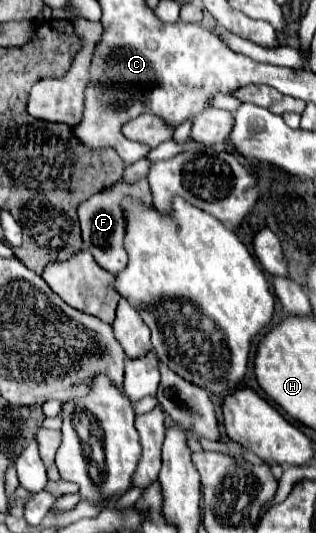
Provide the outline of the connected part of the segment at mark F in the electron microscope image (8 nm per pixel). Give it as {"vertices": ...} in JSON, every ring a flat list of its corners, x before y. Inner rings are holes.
{"vertices":[[140,178,132,184,128,182,118,182,112,188,106,188,98,194,92,194,86,202,82,202,78,206,78,220,80,220,80,228,82,228,82,240,84,240,84,248,90,250,90,254,94,256,94,260,108,272,120,272,126,268,128,256,124,250,124,234,126,234,126,216,122,210,122,200,124,198,134,198,140,200,142,204,152,208,152,194,150,194,150,186,146,182,146,178]]}

